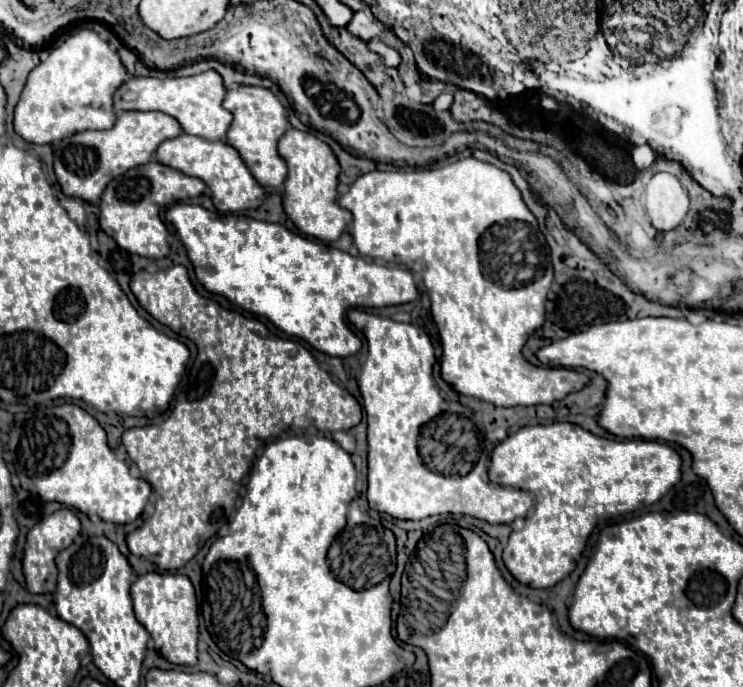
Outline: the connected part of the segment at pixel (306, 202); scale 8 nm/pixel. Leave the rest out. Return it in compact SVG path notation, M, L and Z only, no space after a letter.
M288 129L280 143L278 151L288 163L288 177L284 183L284 209L294 225L308 237L332 243L336 241L346 225L352 221L352 213L338 205L338 175L340 163L328 143L318 139L308 131Z

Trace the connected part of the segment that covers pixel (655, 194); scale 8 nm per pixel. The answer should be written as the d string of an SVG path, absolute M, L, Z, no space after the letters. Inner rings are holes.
M656 173L646 187L646 211L658 231L678 227L688 213L688 193L678 177Z

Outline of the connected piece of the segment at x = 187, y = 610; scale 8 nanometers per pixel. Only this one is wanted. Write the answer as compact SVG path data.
M150 571L140 575L132 587L130 595L134 601L134 611L138 621L152 635L156 649L174 665L196 665L198 661L198 605L190 579L180 573L156 573Z

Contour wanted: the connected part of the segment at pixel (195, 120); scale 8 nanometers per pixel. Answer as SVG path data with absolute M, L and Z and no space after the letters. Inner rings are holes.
M210 69L190 77L130 77L114 95L116 111L162 111L180 121L184 133L218 141L226 137L232 123L232 113L222 107L226 87L218 71Z

